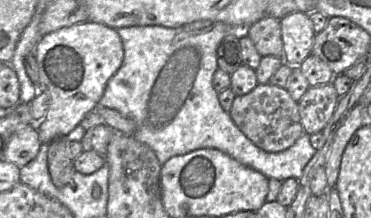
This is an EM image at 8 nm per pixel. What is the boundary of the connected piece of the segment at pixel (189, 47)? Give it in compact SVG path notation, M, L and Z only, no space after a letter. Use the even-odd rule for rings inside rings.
M198 20L176 28L147 25L126 26L116 30L123 43L124 58L120 68L108 80L98 106L116 109L132 118L136 123L133 137L148 145L155 152L161 165L173 156L203 148L218 149L268 178L269 191L266 202L277 199L282 181L288 178L298 180L301 177L305 166L316 153L316 149L310 143L309 134L303 133L291 147L284 151L266 152L246 137L219 103L218 92L212 84L214 73L218 68L217 48L229 33L246 36L245 29L236 29L219 21Z

